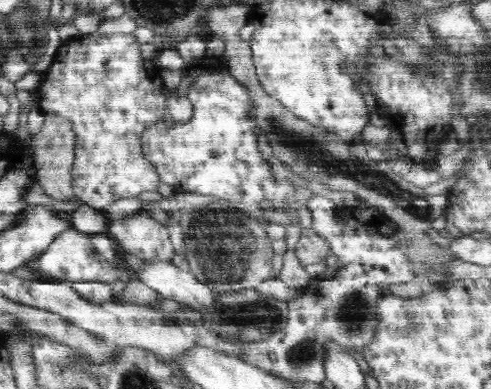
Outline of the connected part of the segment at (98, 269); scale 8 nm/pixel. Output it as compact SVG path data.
M68 228L49 244L48 250L44 250L44 254L40 254L38 258L27 264L30 270L35 271L38 278L48 278L56 281L100 281L100 283L112 284L116 280L120 280L125 284L129 282L130 277L126 271L118 270L112 267L99 253L94 249L94 245L90 241L91 235L82 234L79 230Z

